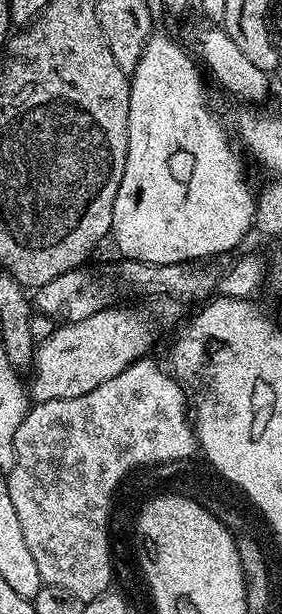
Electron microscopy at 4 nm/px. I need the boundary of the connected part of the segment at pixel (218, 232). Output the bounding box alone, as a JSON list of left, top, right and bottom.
[111,31,255,265]

